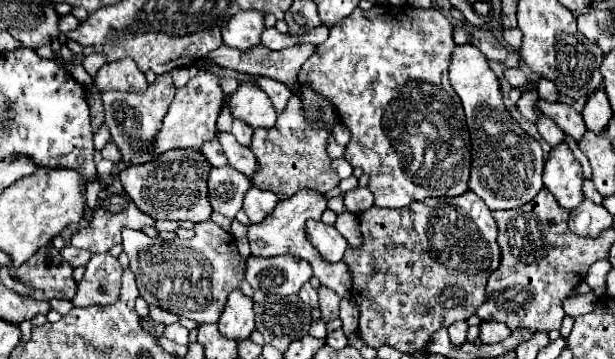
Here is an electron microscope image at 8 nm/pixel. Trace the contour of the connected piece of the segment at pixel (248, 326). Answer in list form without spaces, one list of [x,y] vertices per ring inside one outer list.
[[[232,290],[226,302],[226,308],[218,320],[222,336],[232,340],[244,340],[254,330],[254,300],[240,290]]]

